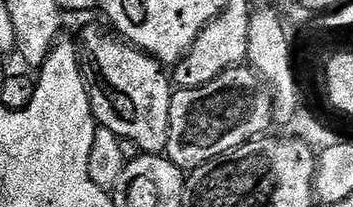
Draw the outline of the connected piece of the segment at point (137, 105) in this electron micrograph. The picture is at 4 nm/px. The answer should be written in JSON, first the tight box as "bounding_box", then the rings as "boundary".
{"bounding_box":[79,28,174,154],"boundary":[[[93,28],[87,29],[79,39],[79,56],[84,71],[92,83],[94,80],[101,87],[91,96],[93,116],[98,125],[113,131],[121,140],[133,142],[141,154],[164,153],[169,137],[169,111],[174,85],[166,73],[165,76],[161,73],[162,65],[152,56],[128,42],[117,40]]]}

